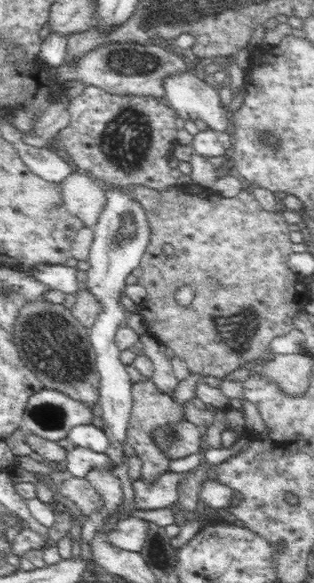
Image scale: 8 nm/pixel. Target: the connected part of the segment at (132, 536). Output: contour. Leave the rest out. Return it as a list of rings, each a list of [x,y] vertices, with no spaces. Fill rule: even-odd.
[[[136,515],[123,517],[107,532],[107,540],[115,547],[140,552],[147,537],[147,521]]]

